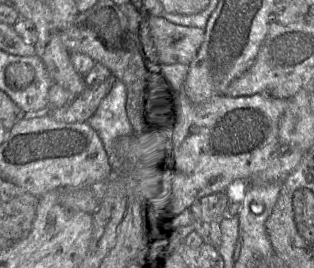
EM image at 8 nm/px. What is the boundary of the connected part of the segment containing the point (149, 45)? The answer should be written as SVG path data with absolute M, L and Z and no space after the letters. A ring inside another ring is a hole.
M152 17L141 22L139 38L150 61L160 65L189 65L204 41L204 33L203 28Z

